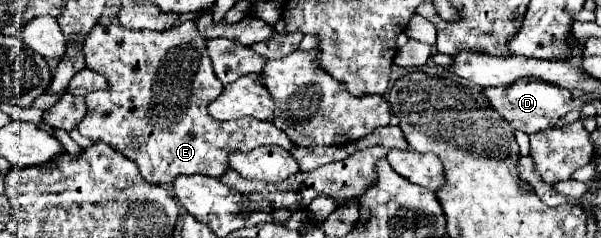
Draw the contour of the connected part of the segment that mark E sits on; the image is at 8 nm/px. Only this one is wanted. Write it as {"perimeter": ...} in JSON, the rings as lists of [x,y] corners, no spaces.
{"perimeter":[[[184,21],[178,27],[168,29],[168,33],[126,29],[122,25],[96,25],[84,41],[84,55],[88,69],[102,73],[108,81],[108,87],[86,97],[88,117],[84,117],[84,121],[78,125],[78,131],[92,141],[104,141],[114,151],[134,161],[148,183],[166,185],[178,175],[222,177],[230,169],[228,155],[234,151],[248,153],[262,145],[278,145],[282,149],[292,147],[288,135],[274,123],[256,119],[216,121],[210,117],[208,105],[220,97],[224,85],[212,71],[206,39],[198,33],[194,21]]]}

